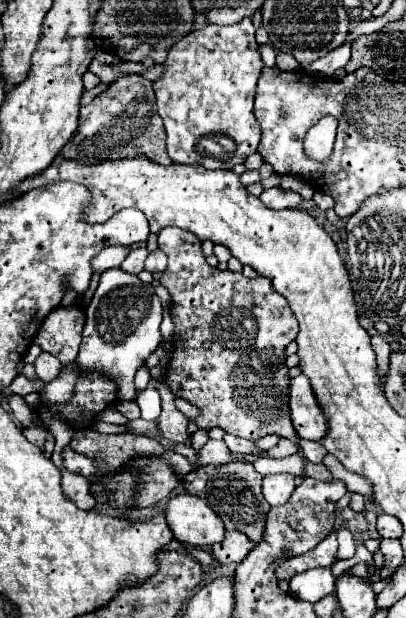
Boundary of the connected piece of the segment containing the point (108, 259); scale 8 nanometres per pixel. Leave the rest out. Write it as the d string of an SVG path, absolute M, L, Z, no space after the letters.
M107 246L93 258L93 270L103 272L109 268L119 268L121 262L127 258L129 248L127 246Z

